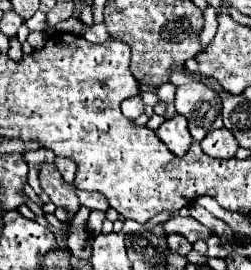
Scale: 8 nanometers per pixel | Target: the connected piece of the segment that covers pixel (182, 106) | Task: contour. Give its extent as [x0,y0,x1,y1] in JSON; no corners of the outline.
[175,83,221,141]

